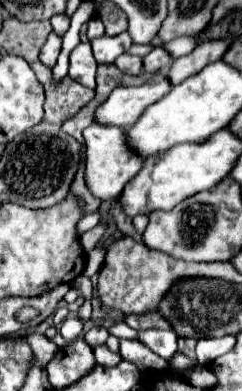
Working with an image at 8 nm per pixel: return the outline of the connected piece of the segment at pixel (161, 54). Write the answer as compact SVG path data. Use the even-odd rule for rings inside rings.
M153 48L145 58L143 58L143 66L145 66L145 72L157 72L165 66L171 64L171 56L165 48Z

